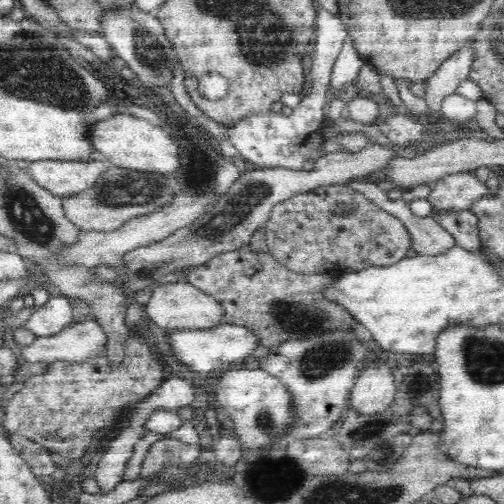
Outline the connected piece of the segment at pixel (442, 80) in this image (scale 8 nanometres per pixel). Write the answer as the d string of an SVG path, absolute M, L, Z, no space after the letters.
M470 38L462 49L444 60L429 81L424 100L434 116L440 115L443 101L455 94L460 82L469 76L474 62L474 49L470 49L471 43L473 42Z

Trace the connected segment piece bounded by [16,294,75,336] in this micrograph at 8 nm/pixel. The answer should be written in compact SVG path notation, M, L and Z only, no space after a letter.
M60 294L50 296L44 305L38 306L36 312L32 312L32 316L16 329L25 328L36 336L52 336L74 321L68 297Z

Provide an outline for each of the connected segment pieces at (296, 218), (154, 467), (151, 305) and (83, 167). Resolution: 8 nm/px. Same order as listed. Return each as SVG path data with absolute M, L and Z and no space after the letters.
M346 184L314 188L276 204L265 226L265 239L268 253L292 272L333 277L362 268L392 266L412 248L404 223Z
M158 437L158 440L149 446L139 474L146 479L170 466L195 467L196 459L202 450L200 444Z
M181 279L179 282L160 284L152 290L151 298L144 307L144 312L165 331L186 331L193 329L208 329L222 324L224 307L213 296Z
M56 159L30 162L26 171L41 187L65 198L92 187L106 170L104 162L94 159Z

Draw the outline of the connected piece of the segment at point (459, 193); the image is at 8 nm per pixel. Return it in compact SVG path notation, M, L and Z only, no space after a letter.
M474 171L456 172L444 176L432 183L431 193L427 196L428 202L432 205L434 215L450 212L470 212L473 205L488 193L488 187L475 175Z

